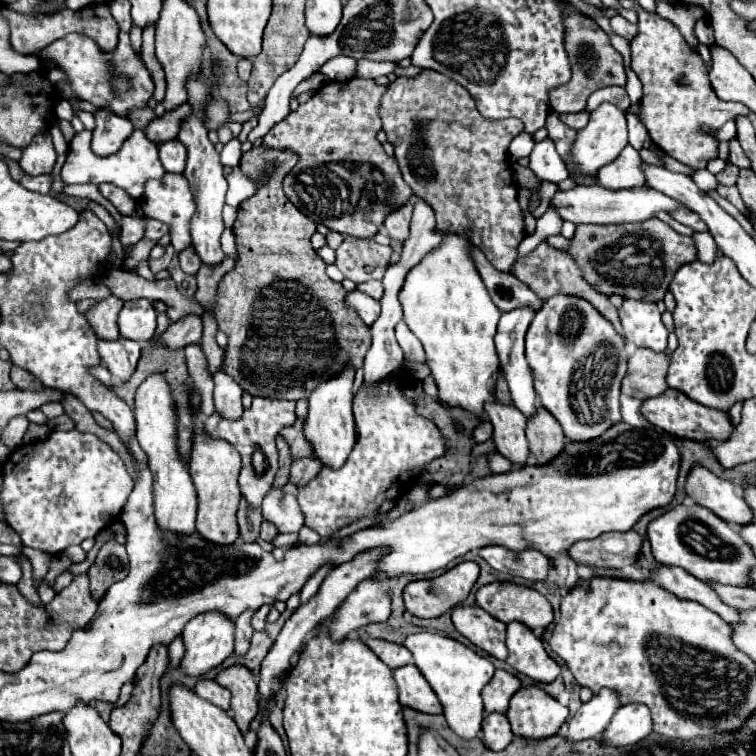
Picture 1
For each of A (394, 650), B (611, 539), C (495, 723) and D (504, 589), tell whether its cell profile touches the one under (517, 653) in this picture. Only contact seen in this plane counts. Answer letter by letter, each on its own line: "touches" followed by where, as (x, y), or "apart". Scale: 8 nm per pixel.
A: apart
B: apart
C: apart
D: touches (521, 623)

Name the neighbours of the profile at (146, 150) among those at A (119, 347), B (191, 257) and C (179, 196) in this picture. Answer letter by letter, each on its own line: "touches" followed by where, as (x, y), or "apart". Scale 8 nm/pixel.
A: apart
B: apart
C: touches (147, 180)

